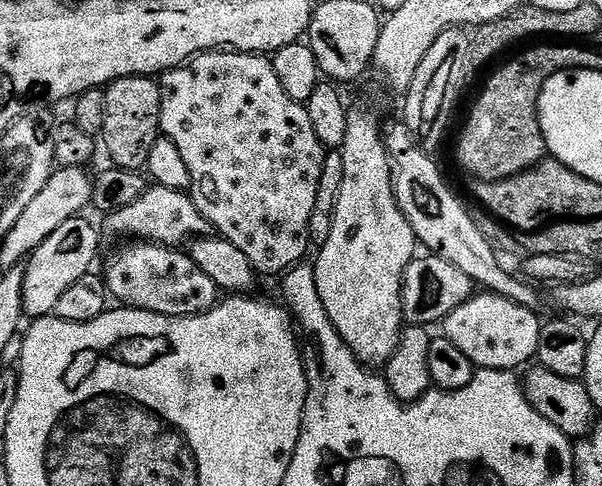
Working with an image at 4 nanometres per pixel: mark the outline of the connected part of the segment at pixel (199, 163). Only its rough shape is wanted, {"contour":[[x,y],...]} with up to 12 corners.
{"contour":[[266,55],[162,73],[191,201],[256,273],[309,249],[325,155]]}

